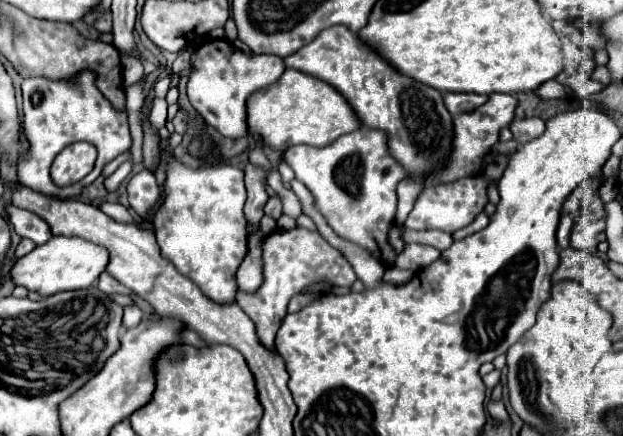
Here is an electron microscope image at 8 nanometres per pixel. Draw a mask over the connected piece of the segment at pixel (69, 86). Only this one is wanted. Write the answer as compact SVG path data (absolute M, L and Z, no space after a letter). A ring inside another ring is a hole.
M83 71L79 77L69 83L69 81L49 81L49 79L25 79L21 83L23 91L23 139L29 143L29 149L21 151L19 163L17 163L17 177L23 185L55 195L61 199L71 199L81 193L83 187L93 183L103 167L113 161L117 155L125 153L131 147L131 135L129 135L129 125L127 125L127 113L117 111L107 103L107 99L95 89L95 73ZM75 141L87 141L93 143L99 151L95 169L77 181L75 185L69 187L57 187L51 181L49 167L53 159L71 143Z

